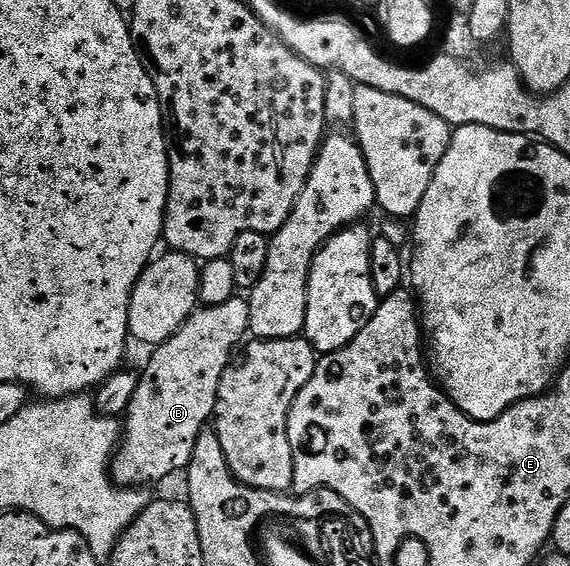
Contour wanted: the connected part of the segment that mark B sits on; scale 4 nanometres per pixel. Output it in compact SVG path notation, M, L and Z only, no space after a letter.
M237 295L231 297L226 303L221 305L206 305L197 308L192 317L182 326L172 338L166 339L162 344L155 346L151 350L152 358L148 361L148 366L145 367L144 373L139 374L140 383L134 391L134 399L130 399L130 407L126 414L126 422L122 427L122 440L117 448L115 455L112 457L112 468L110 470L113 481L117 485L125 487L148 487L151 481L164 481L167 477L172 477L175 473L183 474L187 470L190 463L190 455L194 455L194 443L198 443L198 435L204 428L213 420L216 412L216 400L218 399L218 391L220 390L220 380L222 375L233 364L232 348L239 343L245 336L249 336L250 330L248 320L250 319L250 307L247 300L243 296Z

